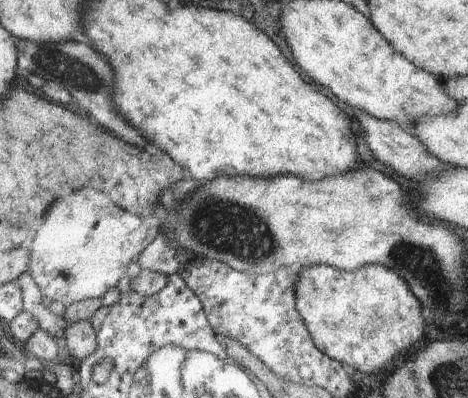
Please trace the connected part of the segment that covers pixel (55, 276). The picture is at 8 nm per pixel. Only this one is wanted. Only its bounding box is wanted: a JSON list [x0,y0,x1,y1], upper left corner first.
[28,186,161,307]

